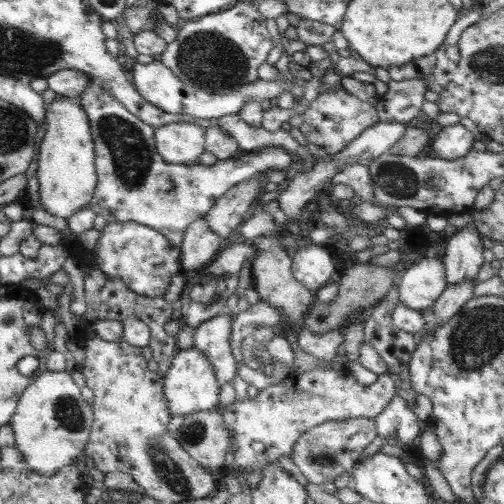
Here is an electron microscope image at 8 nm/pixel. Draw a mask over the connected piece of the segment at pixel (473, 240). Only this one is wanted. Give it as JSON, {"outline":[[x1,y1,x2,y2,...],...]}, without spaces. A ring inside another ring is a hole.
{"outline":[[463,226,449,237,441,258,445,280,449,284,471,281,483,264,482,241,474,227]]}

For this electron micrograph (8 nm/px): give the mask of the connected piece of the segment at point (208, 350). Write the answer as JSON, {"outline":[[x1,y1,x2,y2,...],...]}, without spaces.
{"outline":[[225,311,193,328,192,347,208,358,221,385,231,382,238,370,229,347,233,317]]}

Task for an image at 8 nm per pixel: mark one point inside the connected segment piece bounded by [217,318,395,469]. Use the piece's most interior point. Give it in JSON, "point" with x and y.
{"point":[262,429]}

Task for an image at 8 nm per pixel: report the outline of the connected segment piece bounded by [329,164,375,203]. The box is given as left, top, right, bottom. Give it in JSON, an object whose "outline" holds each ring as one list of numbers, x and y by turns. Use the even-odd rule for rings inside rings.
{"outline":[[342,164,338,171,330,178,333,184,349,186,353,195,358,196,362,202,375,202,368,168,362,164]]}

